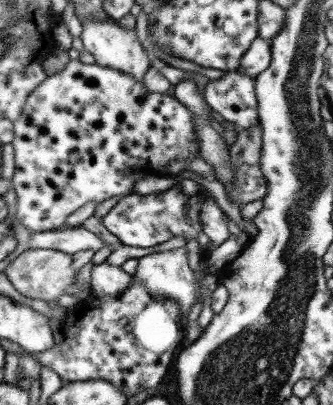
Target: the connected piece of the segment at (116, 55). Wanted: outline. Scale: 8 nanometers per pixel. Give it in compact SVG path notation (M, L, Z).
M85 18L81 21L83 25L83 32L81 39L84 49L95 57L96 63L99 66L107 66L113 70L130 74L137 82L143 81L143 76L147 74L150 67L150 55L141 45L137 38L136 28L121 28L118 22L99 21L99 18Z

